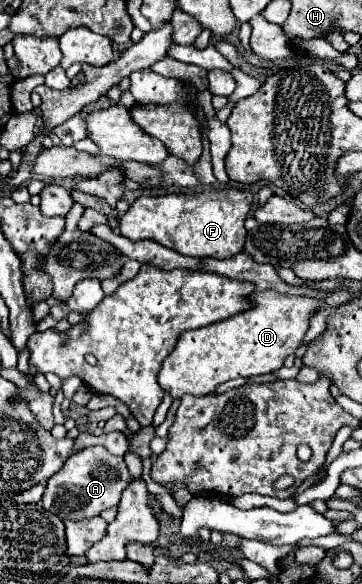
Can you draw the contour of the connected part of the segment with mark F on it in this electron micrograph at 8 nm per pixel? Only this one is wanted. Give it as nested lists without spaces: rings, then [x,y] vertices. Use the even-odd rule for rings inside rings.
[[[206,190],[204,202],[198,204],[194,194],[164,194],[164,196],[140,196],[132,208],[120,218],[120,234],[130,240],[154,240],[170,250],[176,250],[182,256],[198,256],[198,258],[230,258],[244,248],[246,228],[244,220],[248,218],[252,204],[252,194],[246,190]]]

